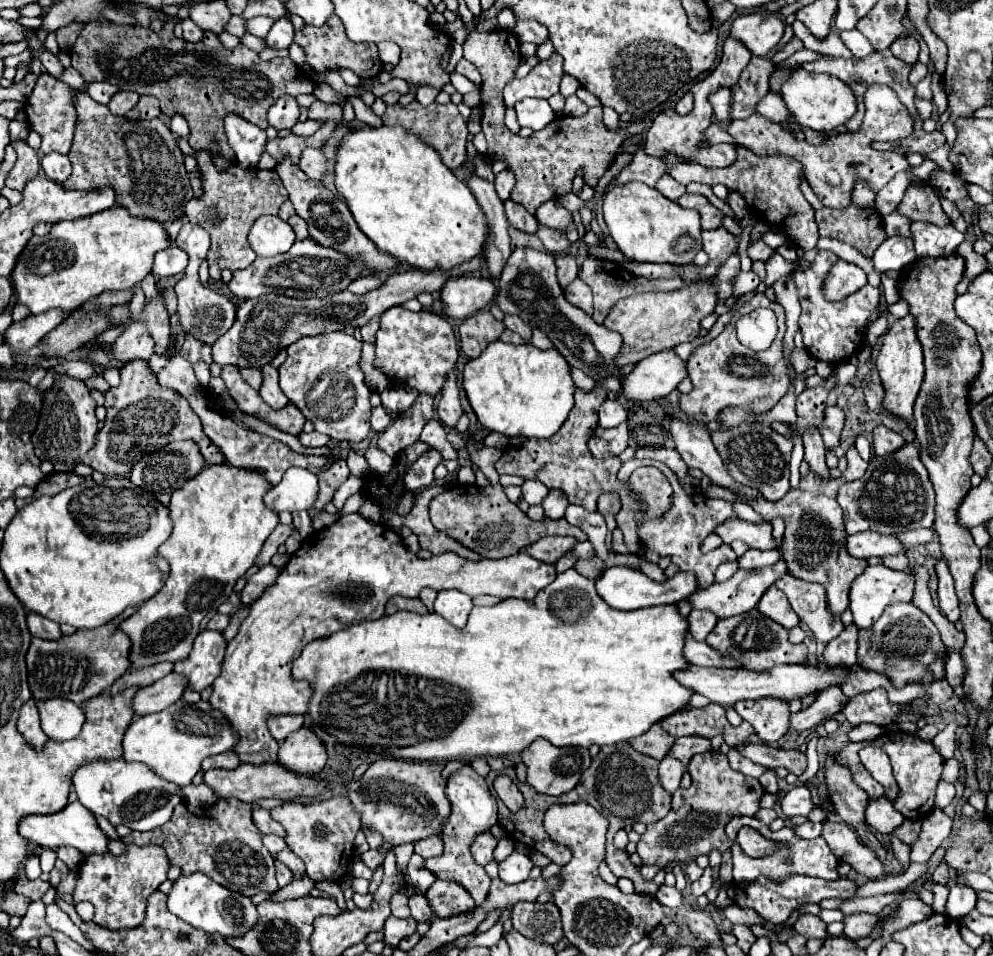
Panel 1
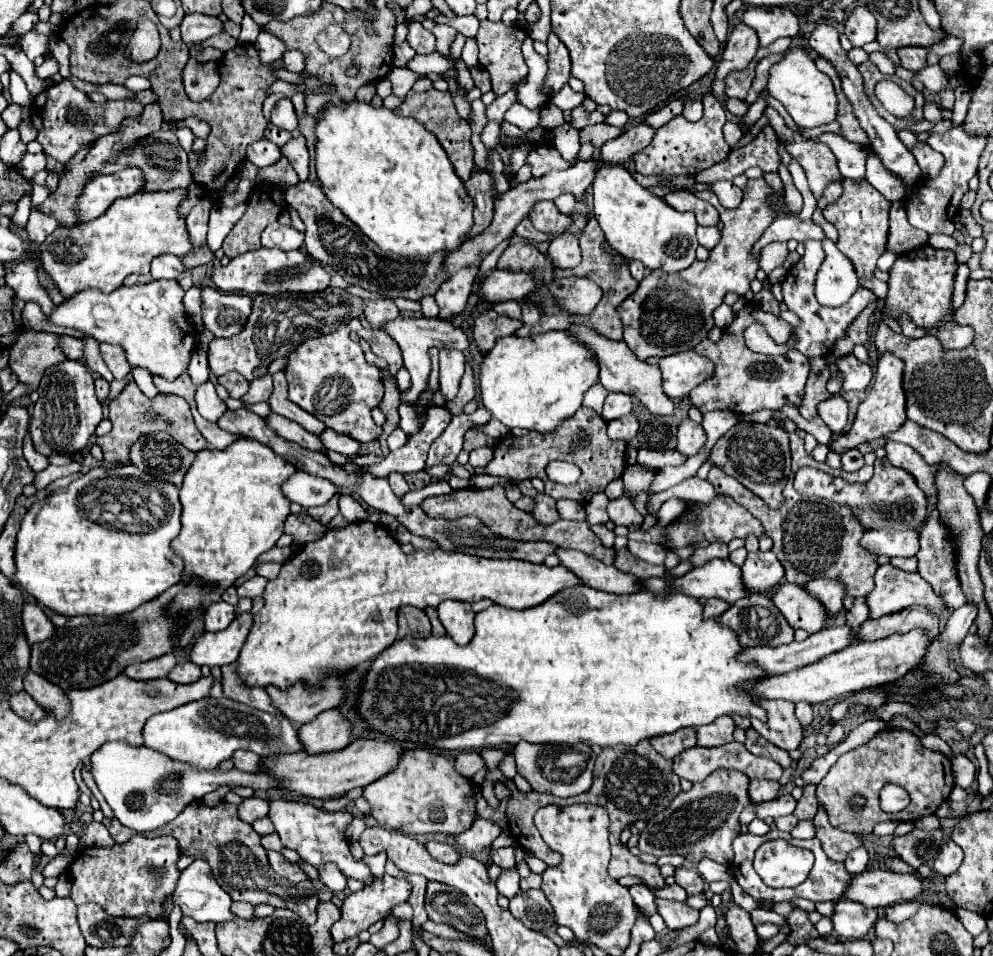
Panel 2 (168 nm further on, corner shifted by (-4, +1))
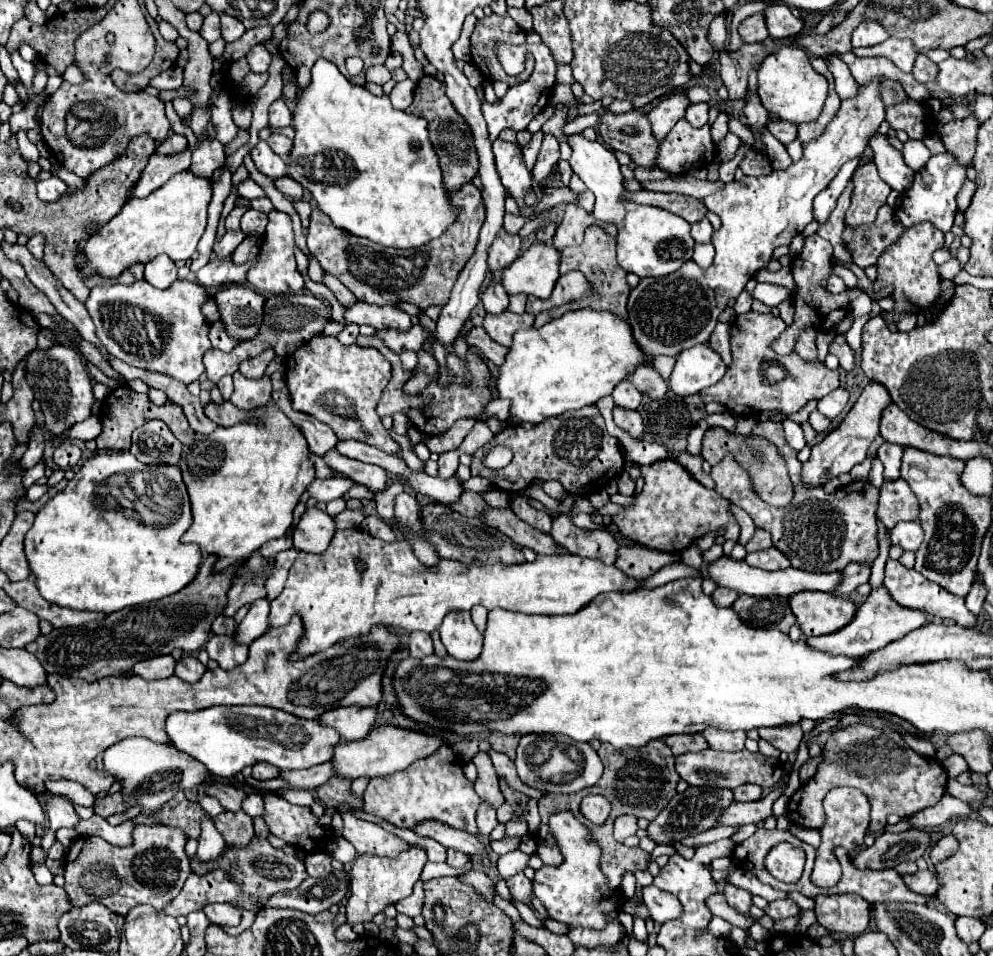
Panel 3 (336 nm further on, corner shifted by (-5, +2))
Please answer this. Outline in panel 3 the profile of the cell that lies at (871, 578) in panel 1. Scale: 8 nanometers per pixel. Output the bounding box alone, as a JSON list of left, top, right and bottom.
[885,561,977,627]

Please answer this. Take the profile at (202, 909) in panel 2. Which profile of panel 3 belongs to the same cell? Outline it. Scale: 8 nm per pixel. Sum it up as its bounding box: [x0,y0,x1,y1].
[197,815,225,861]

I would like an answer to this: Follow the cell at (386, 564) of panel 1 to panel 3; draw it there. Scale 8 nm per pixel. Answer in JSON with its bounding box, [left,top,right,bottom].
[269,529,643,659]

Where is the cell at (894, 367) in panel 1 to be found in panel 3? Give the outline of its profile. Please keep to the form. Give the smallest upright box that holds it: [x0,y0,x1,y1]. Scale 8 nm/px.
[801,383,891,489]

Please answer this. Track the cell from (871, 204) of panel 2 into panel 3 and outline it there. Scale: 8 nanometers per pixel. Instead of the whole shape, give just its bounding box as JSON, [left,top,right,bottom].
[845,163,891,225]

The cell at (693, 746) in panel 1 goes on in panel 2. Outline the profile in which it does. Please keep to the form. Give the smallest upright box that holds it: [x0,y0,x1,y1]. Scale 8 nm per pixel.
[696,716,734,746]

